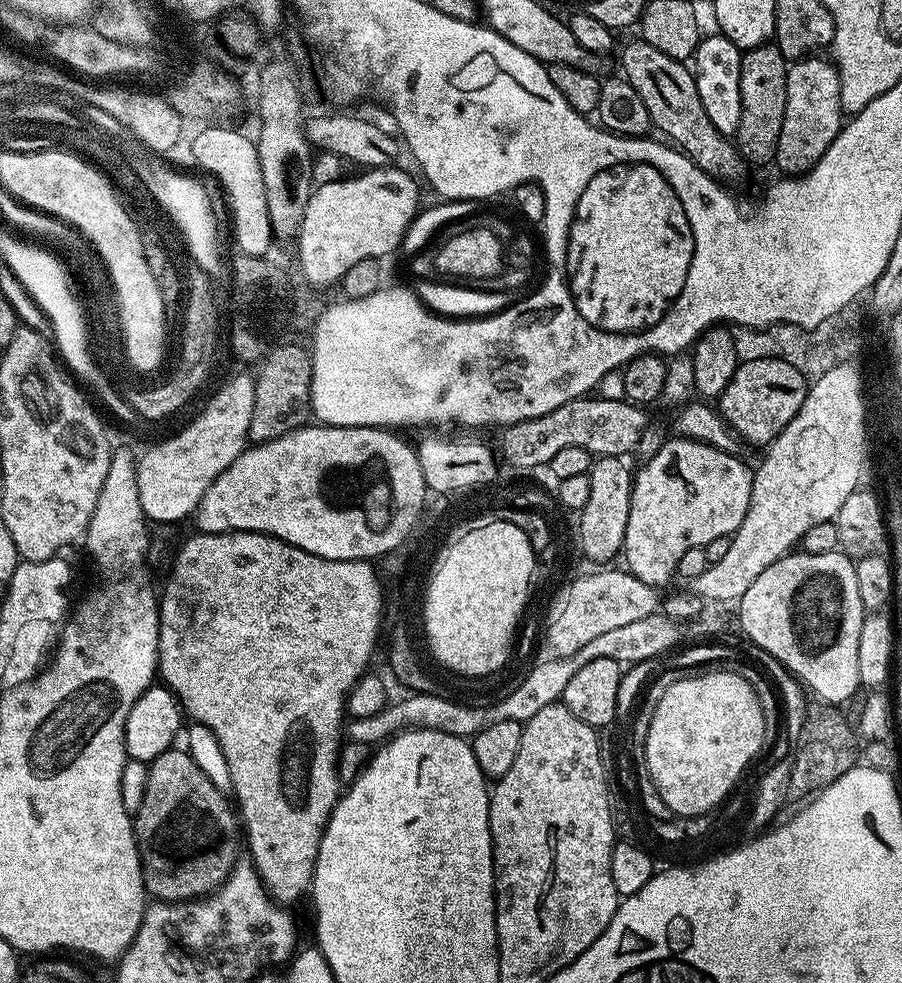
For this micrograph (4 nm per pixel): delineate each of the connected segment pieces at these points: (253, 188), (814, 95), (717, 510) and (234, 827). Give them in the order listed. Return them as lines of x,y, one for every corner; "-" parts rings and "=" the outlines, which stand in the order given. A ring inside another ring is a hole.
204,126
201,128
204,128
201,130
200,133
197,134
196,137
192,140
192,156
194,159
197,160
198,163
201,164
202,167
205,168
206,171
209,172
212,176
217,176
218,179
220,179
220,184
222,187
224,187
224,192
226,195
228,195
228,204
230,207
232,207
232,232
234,235
236,235
236,244
241,253
245,256
261,256
261,257
267,257
269,255
268,253
268,247
271,246
271,244
274,244
274,237
272,234
272,227
270,226
270,214
266,210
266,190
262,186
262,166
258,166
258,150
256,149
253,137
250,135
243,136
240,132
235,132
232,128
212,128
216,126
=
820,54
795,61
788,70
786,114
782,118
775,167
780,167
784,174
803,174
811,170
841,130
840,83
835,63
828,58
823,60
=
669,438
662,446
662,450
658,450
658,454
654,454
649,460
643,461
639,465
641,468
637,467
634,472
630,518
626,522
626,534
624,535
622,560
628,563
625,564
627,571
638,577
642,582
653,586
668,584
671,580
674,580
678,561
681,560
682,554
686,554
686,550
690,550
691,548
707,548
710,542
714,542
714,538
731,537
732,533
738,530
738,526
742,526
742,518
746,518
746,510
750,506
753,469
751,467
747,468
742,461
743,459
740,456
731,456
725,452
719,452
717,448
712,448
709,444
700,444
697,440
686,440
683,438
=
173,746
158,758
150,761
148,764
148,777
146,778
146,794
142,798
142,806
134,814
134,831
136,845
140,851
140,867
144,870
144,886
147,895
160,902
199,900
215,892
228,880
233,866
238,863
239,856
236,855
242,852
242,824
238,819
238,812
233,801
222,790
218,790
218,786
214,786
214,782
210,782
210,778
206,778
206,774
202,774
202,770
198,770
198,762
194,762
194,758
190,758
190,754
186,750
180,749
179,752
178,749
179,747

